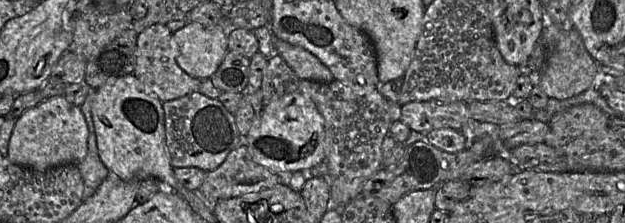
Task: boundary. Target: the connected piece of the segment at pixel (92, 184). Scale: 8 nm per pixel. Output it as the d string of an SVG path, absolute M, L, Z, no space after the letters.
M89 131L87 154L78 163L78 167L84 182L83 200L86 200L94 194L109 174L109 170L99 156L95 132Z

